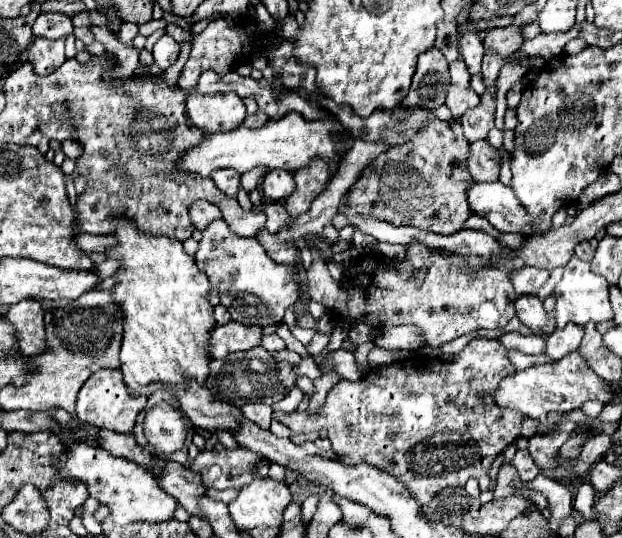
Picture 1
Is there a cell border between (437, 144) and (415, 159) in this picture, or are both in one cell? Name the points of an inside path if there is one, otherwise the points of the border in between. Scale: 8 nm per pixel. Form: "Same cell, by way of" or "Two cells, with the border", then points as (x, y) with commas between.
Same cell, by way of (418, 150)

